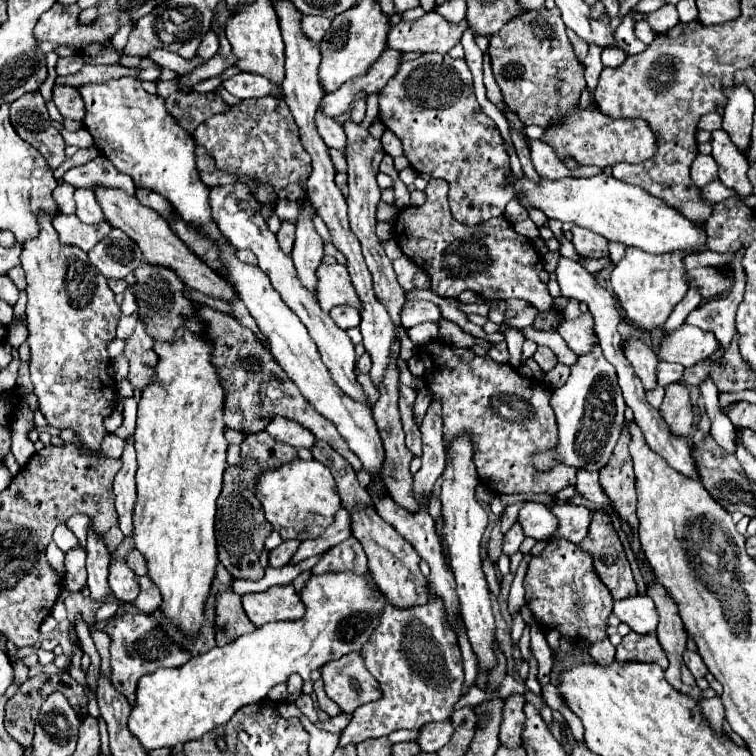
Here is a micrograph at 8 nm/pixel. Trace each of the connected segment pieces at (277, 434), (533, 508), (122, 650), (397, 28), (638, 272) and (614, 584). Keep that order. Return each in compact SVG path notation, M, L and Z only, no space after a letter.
M274 417L266 429L276 441L288 443L296 449L312 449L316 443L316 437L312 437L312 431L304 429L302 425L296 425L296 421L288 421L286 417Z
M524 501L518 513L518 523L526 537L534 537L536 541L552 537L556 531L556 517L550 513L548 505L538 501Z
M118 615L108 621L104 627L104 633L110 635L110 663L112 663L112 685L120 689L122 695L128 697L130 703L134 703L134 691L136 683L142 675L154 673L160 667L182 667L188 659L190 653L178 649L158 627L158 621L150 615Z
M436 11L426 13L414 23L400 21L388 33L388 45L396 51L420 51L420 53L448 53L460 43L468 23L444 21Z
M626 249L624 259L612 271L612 289L626 311L628 319L644 329L654 331L664 325L670 317L674 307L684 299L688 285L684 281L684 267L682 257L686 253L664 253L664 255L650 255L640 249Z
M602 509L594 511L592 515L594 517L592 517L592 523L590 523L588 537L580 543L580 547L592 555L594 569L596 569L600 581L610 589L610 593L612 593L614 599L626 599L626 597L636 595L638 587L636 587L636 581L632 577L632 569L630 569L630 563L626 559L626 553L624 553L624 547L620 543L620 537L616 535L616 531L612 527L610 515L606 511L602 511Z

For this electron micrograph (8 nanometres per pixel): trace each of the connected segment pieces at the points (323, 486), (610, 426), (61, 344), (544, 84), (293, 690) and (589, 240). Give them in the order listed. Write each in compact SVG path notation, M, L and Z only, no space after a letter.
M298 459L298 461L282 465L280 469L264 471L260 475L260 479L258 479L258 485L256 485L256 497L260 499L260 503L264 507L266 519L282 535L282 539L300 539L300 541L306 541L306 539L314 539L314 537L324 535L328 525L332 525L336 511L342 507L340 493L336 489L336 481L332 481L330 469L320 465L316 459L312 459L312 461Z
M598 341L590 353L580 355L578 361L570 367L568 381L562 387L554 389L550 403L556 413L560 441L556 451L542 451L534 455L536 469L552 469L560 461L574 465L576 469L600 471L608 463L612 449L620 437L626 403L616 381L616 369L612 369L612 363L606 361L604 353L600 353Z
M38 213L40 233L24 243L20 255L28 281L30 377L48 425L74 429L86 447L98 449L106 435L102 419L110 415L110 405L118 395L116 383L108 375L106 345L116 337L120 307L106 277L88 261L88 255L76 245L60 245L52 221L52 213Z
M560 9L528 11L512 19L504 29L490 37L490 65L504 101L526 125L556 125L560 117L578 107L580 93L586 89L584 65L576 59Z
M292 673L290 675L290 679L288 679L288 699L290 701L296 701L298 699L298 695L302 693L302 677L298 675L298 673Z
M574 227L572 229L572 243L576 247L576 251L584 257L608 257L608 239L600 237L598 233L592 233L588 229L580 229Z

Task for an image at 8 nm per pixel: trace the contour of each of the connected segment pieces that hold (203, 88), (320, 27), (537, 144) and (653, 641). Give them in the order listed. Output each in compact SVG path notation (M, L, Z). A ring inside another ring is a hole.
M216 76L214 78L204 80L192 88L183 89L182 91L199 92L199 93L211 92L211 91L214 91L221 84L222 84L221 78L219 76Z
M302 15L302 31L306 33L306 37L318 45L324 37L324 33L330 27L330 19L326 17L316 17L316 15Z
M526 137L526 141L530 145L534 169L542 177L548 177L552 181L558 181L560 177L568 177L570 175L570 171L566 169L564 161L560 161L560 157L556 157L556 153L552 153L552 147L544 145L544 141L540 141L540 139L528 139Z
M628 633L616 649L616 661L644 661L644 663L658 663L662 669L668 669L668 659L664 649L658 643L654 633Z

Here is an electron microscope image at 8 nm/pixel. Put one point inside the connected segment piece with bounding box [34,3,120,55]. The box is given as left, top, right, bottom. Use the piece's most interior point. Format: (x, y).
(60, 25)

